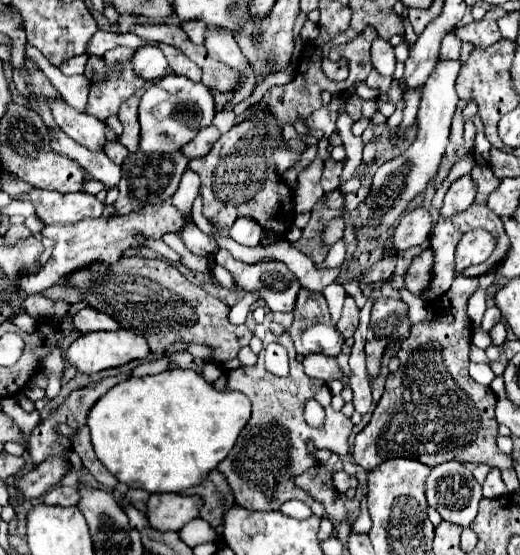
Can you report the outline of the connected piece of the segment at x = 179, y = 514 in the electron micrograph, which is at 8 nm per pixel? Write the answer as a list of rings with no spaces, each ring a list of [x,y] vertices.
[[[151,494],[147,502],[147,518],[155,528],[179,532],[189,520],[199,516],[203,508],[201,496],[183,496],[183,494]]]

